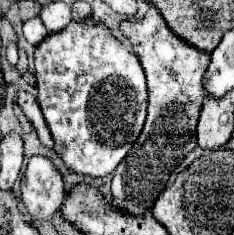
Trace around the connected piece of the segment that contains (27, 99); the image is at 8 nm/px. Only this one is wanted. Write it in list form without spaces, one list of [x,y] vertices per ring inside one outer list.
[[[19,91],[19,107],[21,111],[27,115],[27,119],[35,125],[37,133],[39,133],[39,139],[45,147],[53,149],[53,141],[51,141],[51,135],[49,135],[49,129],[47,129],[47,123],[43,119],[43,113],[41,113],[41,107],[37,103],[37,99],[31,95],[31,93],[25,93],[25,91]]]

